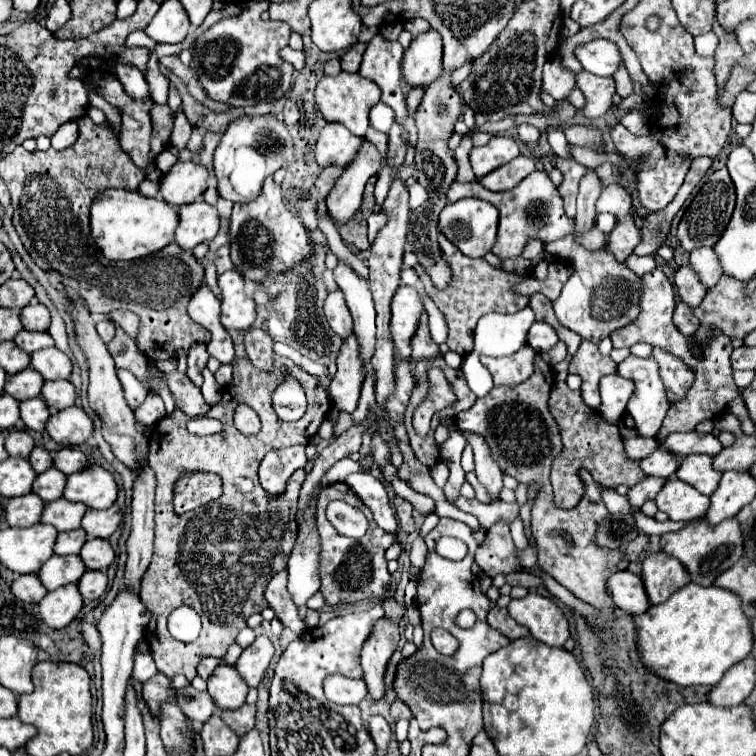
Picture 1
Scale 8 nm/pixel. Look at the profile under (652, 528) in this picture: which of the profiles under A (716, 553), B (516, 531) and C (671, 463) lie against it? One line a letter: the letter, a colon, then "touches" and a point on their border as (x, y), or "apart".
A: touches (677, 530)
B: apart
C: apart

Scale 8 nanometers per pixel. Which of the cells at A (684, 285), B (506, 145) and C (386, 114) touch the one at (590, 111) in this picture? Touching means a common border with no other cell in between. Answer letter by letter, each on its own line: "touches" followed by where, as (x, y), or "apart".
A: apart
B: apart
C: apart

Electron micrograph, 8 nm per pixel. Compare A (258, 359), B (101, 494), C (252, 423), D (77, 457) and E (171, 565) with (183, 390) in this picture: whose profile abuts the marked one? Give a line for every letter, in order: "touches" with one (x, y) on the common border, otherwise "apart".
A: apart
B: apart
C: apart
D: apart
E: touches (183, 411)

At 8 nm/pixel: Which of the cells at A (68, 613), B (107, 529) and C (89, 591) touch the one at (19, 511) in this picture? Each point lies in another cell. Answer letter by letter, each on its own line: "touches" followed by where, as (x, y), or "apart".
A: apart
B: apart
C: apart

